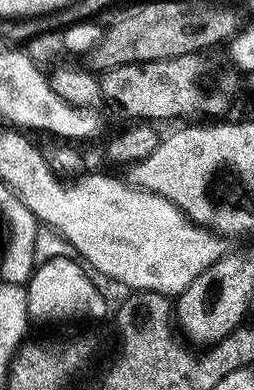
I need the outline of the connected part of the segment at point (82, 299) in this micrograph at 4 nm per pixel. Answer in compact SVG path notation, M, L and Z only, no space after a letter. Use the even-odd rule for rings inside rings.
M74 257L54 259L35 268L26 290L31 318L35 322L54 325L57 321L102 321L106 316L110 317L112 309L110 311L105 295L94 286L93 279Z

